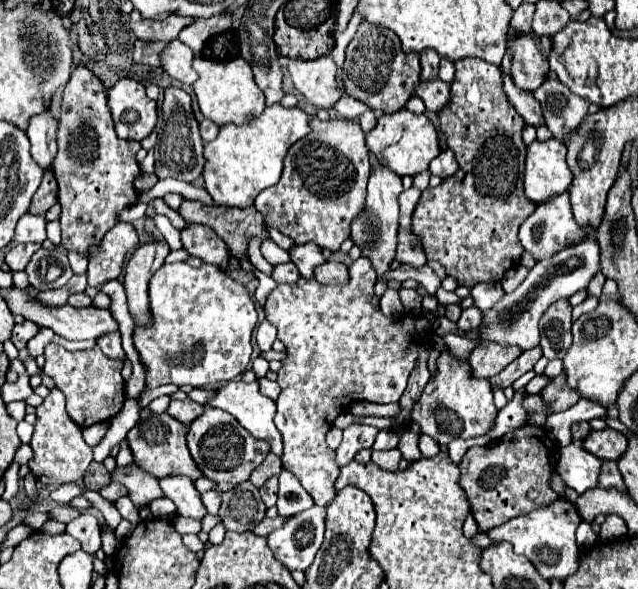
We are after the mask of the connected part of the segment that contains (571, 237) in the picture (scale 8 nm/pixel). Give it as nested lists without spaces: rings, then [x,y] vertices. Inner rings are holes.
[[[564,192],[550,204],[542,204],[542,208],[536,208],[520,224],[518,238],[524,250],[534,252],[538,260],[546,260],[586,232],[586,228],[578,228],[578,224],[572,220],[570,198],[568,192]]]

